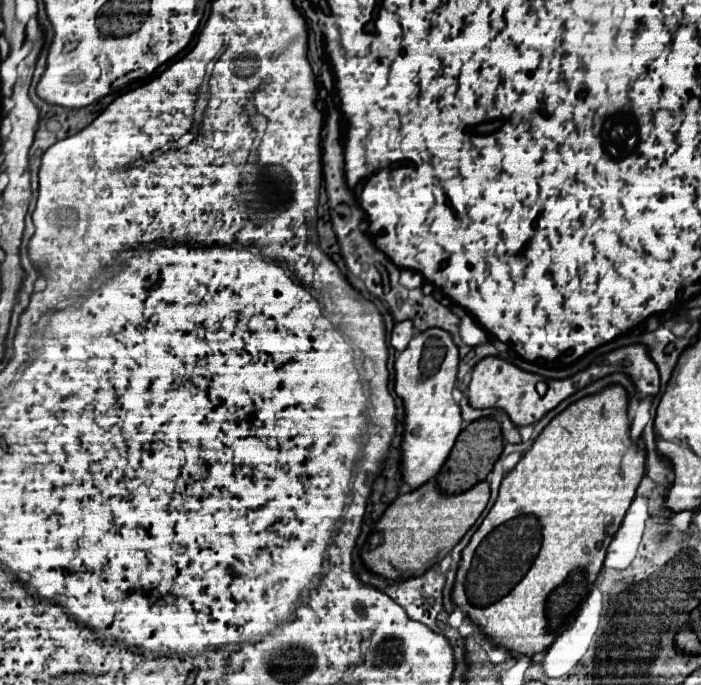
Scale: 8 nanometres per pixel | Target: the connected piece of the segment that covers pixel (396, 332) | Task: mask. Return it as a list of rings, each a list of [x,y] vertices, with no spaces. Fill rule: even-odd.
[[[411,319],[401,321],[401,323],[395,323],[393,333],[391,333],[391,345],[393,345],[397,351],[403,351],[413,335],[415,335],[415,329],[413,329],[413,321],[411,321]]]

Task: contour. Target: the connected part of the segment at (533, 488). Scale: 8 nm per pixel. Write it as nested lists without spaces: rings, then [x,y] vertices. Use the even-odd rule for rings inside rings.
[[[607,385],[603,391],[599,391],[599,393],[595,393],[595,395],[587,395],[587,397],[583,397],[583,399],[579,399],[579,401],[575,401],[575,403],[571,403],[565,411],[561,411],[557,417],[553,417],[551,419],[551,423],[539,433],[539,437],[533,441],[533,445],[531,445],[531,449],[521,457],[521,461],[503,477],[503,483],[501,483],[501,489],[499,489],[499,497],[497,497],[497,501],[495,501],[495,505],[491,507],[491,511],[487,513],[487,517],[483,519],[483,523],[479,525],[479,529],[473,533],[473,537],[471,537],[471,541],[469,541],[469,545],[463,549],[463,557],[461,557],[461,565],[459,565],[459,571],[457,571],[457,581],[455,581],[455,589],[453,589],[453,601],[455,601],[455,605],[459,605],[459,607],[463,607],[463,611],[483,629],[483,633],[487,635],[487,637],[491,637],[497,645],[505,645],[505,647],[509,647],[511,649],[511,655],[513,657],[519,657],[519,655],[529,655],[529,657],[533,657],[535,653],[539,653],[539,651],[545,651],[545,649],[549,649],[553,644],[555,636],[557,635],[557,631],[561,631],[563,629],[560,628],[558,630],[549,631],[549,623],[546,616],[546,605],[547,599],[554,589],[561,586],[564,583],[569,581],[569,577],[571,577],[571,573],[573,571],[583,571],[583,575],[585,575],[585,583],[587,585],[591,585],[593,581],[595,581],[595,577],[597,577],[597,573],[599,573],[599,569],[601,569],[601,565],[603,565],[603,559],[605,559],[605,551],[607,551],[607,545],[609,545],[609,541],[611,541],[611,537],[615,535],[615,531],[617,531],[617,527],[621,525],[621,521],[623,521],[623,517],[625,517],[625,513],[627,513],[627,509],[629,509],[629,505],[631,505],[631,501],[633,501],[633,495],[635,495],[635,491],[637,491],[637,487],[639,487],[639,481],[641,481],[641,477],[643,477],[643,473],[645,473],[645,449],[643,449],[643,445],[641,445],[641,441],[633,441],[631,439],[631,435],[629,435],[629,415],[627,415],[627,409],[629,409],[629,395],[627,395],[627,391],[625,391],[625,387],[623,385]]]

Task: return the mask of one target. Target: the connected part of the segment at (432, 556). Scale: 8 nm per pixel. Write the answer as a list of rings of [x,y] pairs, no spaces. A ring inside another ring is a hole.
[[[429,479],[421,487],[399,495],[383,513],[377,523],[377,531],[383,531],[383,543],[365,553],[365,565],[387,579],[407,579],[423,575],[429,567],[439,563],[471,529],[471,525],[485,511],[491,489],[487,481],[477,483],[461,495],[441,495],[437,481]]]

